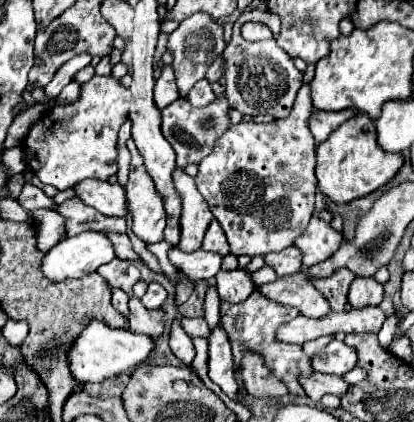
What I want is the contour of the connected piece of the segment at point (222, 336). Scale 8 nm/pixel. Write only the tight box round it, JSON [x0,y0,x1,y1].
[209,326,237,398]

